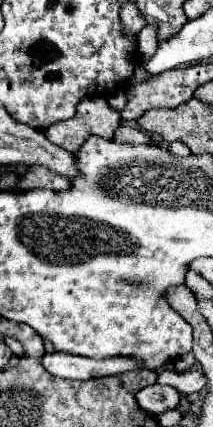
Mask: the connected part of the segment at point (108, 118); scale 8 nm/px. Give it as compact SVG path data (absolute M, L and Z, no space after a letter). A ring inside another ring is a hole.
M84 98L80 102L74 118L58 122L44 134L50 142L78 152L90 136L100 136L112 140L114 132L120 128L120 112L114 110L104 98Z

